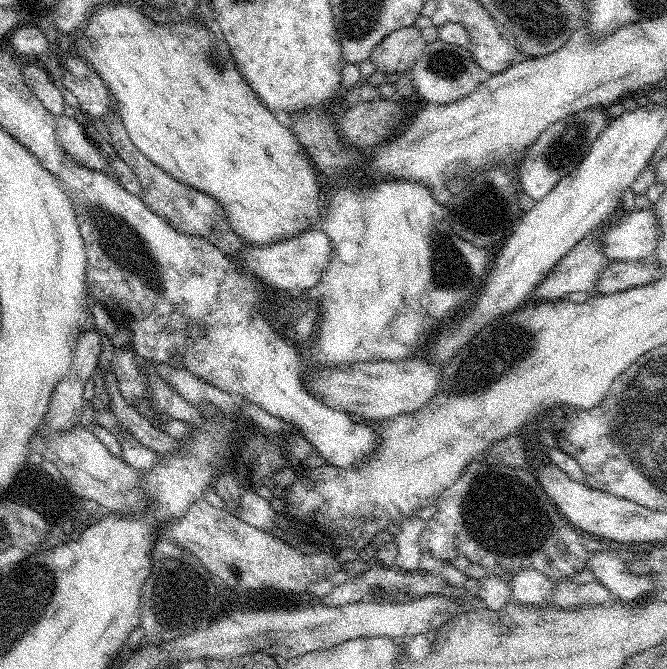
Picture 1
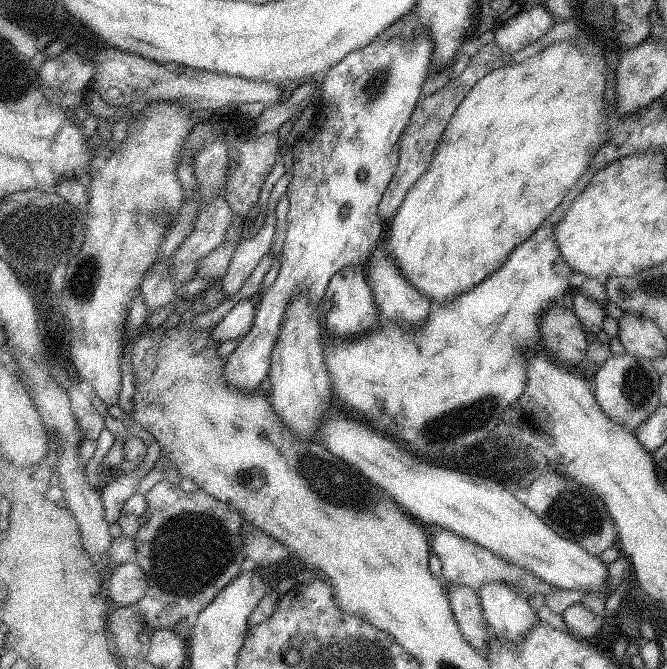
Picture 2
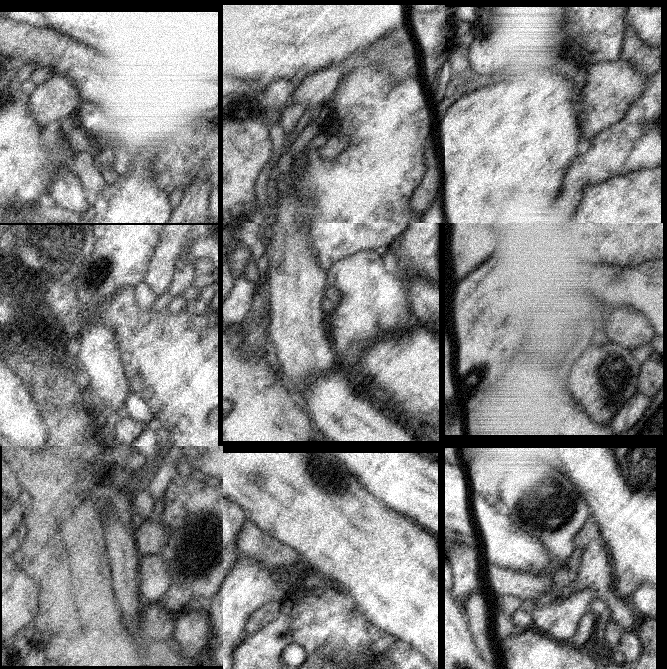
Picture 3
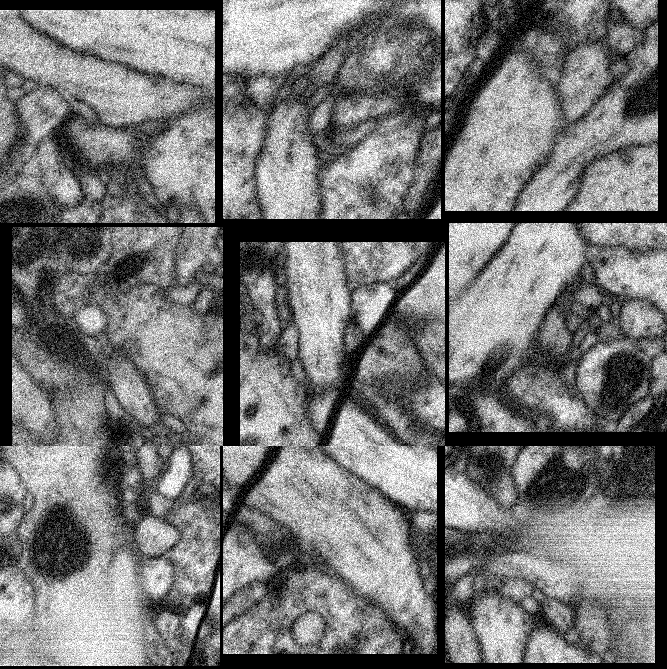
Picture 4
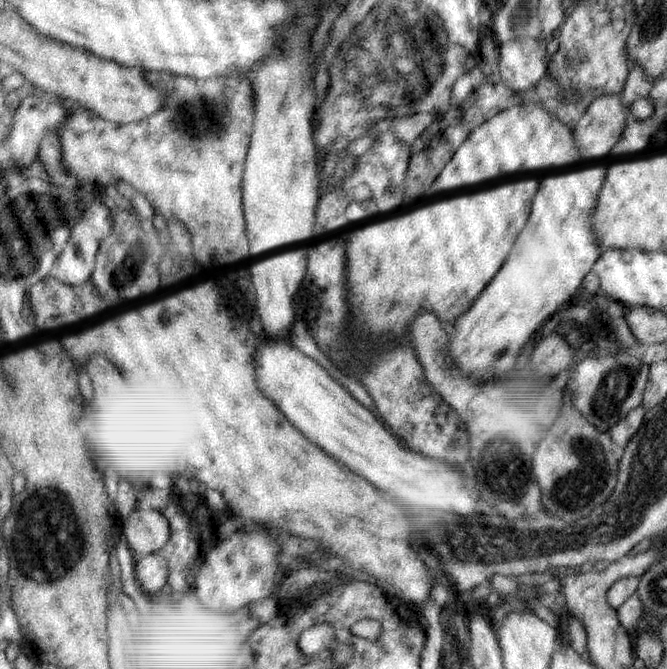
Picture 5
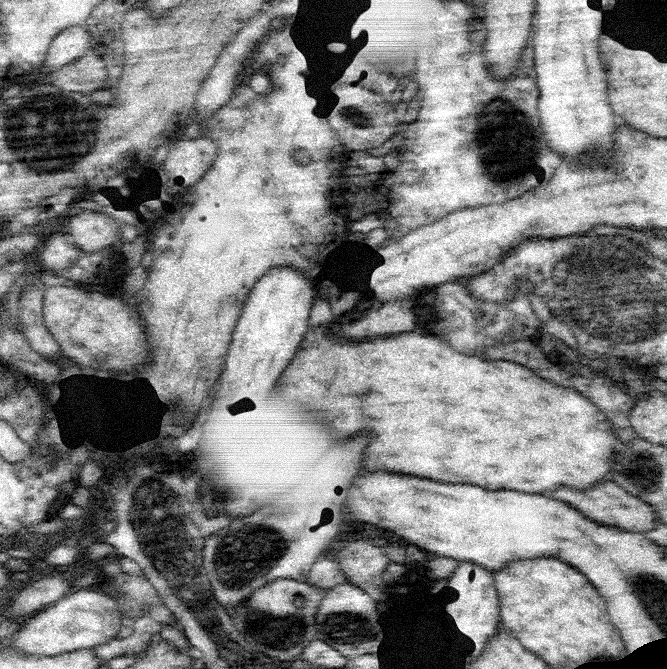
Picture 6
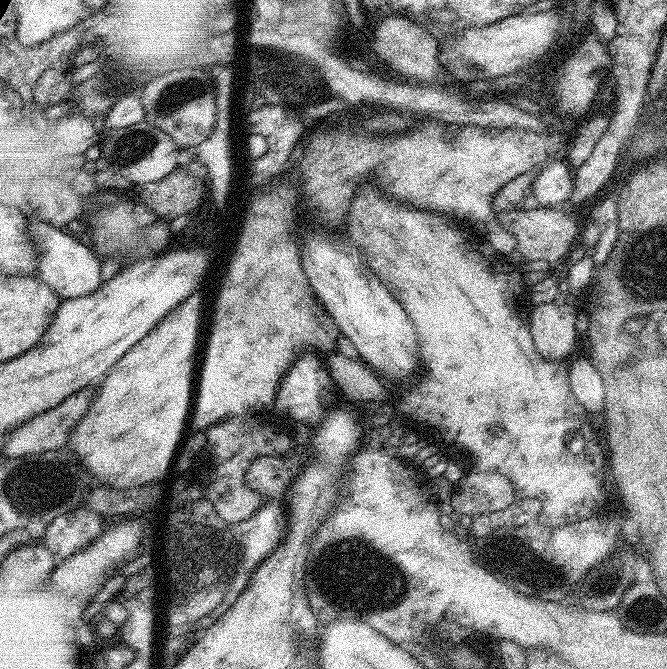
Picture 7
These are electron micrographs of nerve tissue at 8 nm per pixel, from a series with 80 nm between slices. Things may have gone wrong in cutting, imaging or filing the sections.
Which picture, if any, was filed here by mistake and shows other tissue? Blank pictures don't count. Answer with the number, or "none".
none

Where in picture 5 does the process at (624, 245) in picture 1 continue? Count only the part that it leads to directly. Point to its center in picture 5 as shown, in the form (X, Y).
(525, 644)

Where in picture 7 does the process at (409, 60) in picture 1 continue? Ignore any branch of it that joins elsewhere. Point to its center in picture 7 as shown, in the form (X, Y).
(57, 203)

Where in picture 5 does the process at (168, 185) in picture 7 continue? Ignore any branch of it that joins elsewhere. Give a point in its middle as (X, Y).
(550, 356)

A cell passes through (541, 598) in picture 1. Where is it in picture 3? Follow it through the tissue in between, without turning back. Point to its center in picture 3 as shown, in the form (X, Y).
(156, 580)

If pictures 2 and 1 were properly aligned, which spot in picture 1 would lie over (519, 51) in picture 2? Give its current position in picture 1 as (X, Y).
(110, 95)

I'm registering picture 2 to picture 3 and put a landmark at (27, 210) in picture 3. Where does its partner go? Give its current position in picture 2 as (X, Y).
(22, 192)

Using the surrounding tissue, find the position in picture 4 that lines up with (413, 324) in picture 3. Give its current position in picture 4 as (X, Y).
(409, 346)

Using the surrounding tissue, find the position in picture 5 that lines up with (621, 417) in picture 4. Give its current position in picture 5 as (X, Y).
(616, 422)

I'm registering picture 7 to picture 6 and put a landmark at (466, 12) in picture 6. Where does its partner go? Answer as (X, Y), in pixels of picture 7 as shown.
(483, 633)

